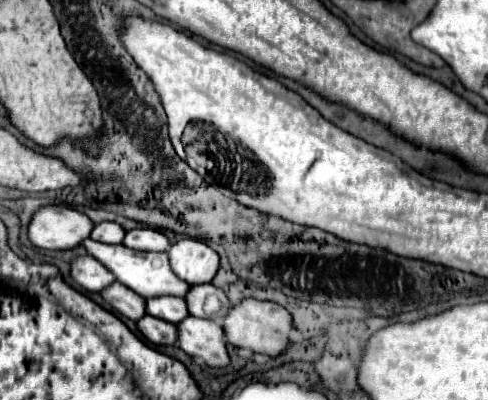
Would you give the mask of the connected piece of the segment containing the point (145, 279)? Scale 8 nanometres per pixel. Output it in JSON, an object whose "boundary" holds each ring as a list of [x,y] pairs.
{"boundary":[[[87,239],[87,241],[83,243],[83,247],[87,249],[89,255],[93,255],[93,257],[99,259],[101,263],[105,263],[105,267],[115,273],[115,277],[117,277],[119,283],[123,283],[125,287],[133,289],[135,293],[139,293],[139,295],[145,297],[145,299],[161,297],[161,295],[185,297],[185,293],[191,289],[189,283],[177,279],[177,275],[171,271],[167,253],[145,253],[145,251],[129,249],[129,247],[125,247],[125,245],[97,243],[97,241],[93,241],[93,239]]]}

